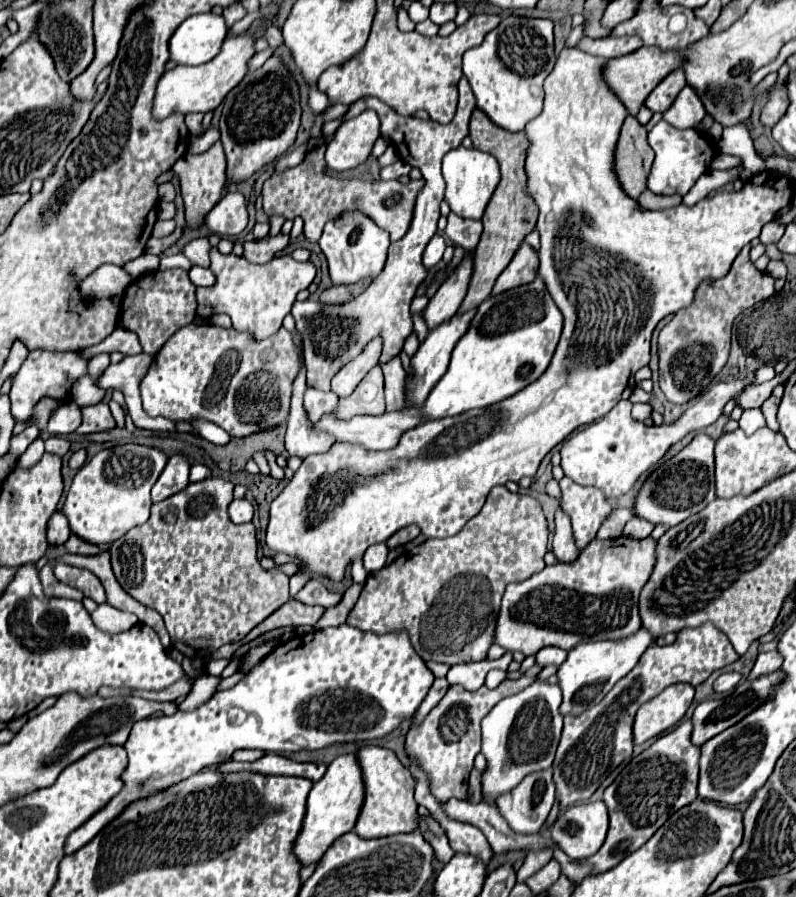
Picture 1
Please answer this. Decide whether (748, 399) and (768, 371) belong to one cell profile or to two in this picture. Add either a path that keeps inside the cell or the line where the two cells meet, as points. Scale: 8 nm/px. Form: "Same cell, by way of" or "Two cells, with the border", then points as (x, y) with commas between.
Two cells, with the border (748, 387), (752, 387), (752, 385), (760, 385), (760, 383), (765, 383), (766, 381), (771, 381), (777, 374)

